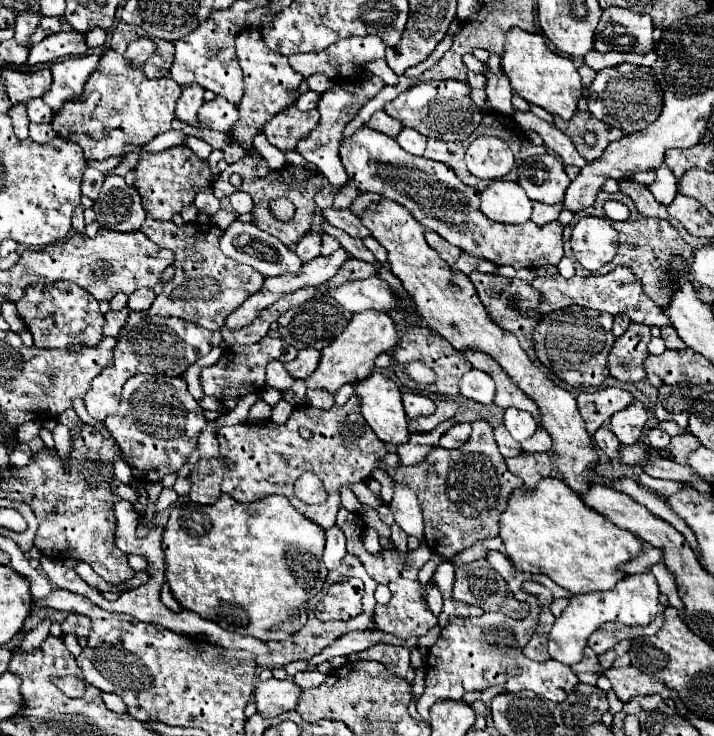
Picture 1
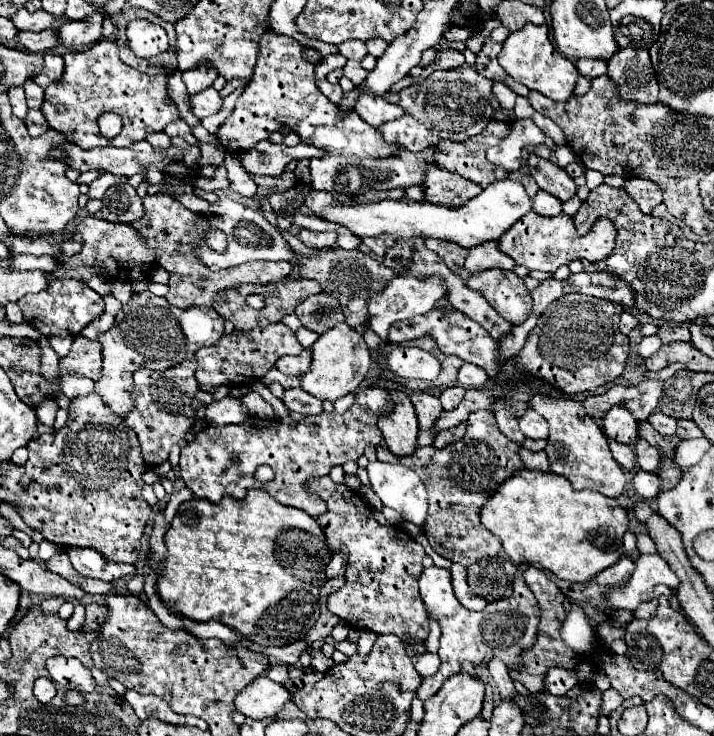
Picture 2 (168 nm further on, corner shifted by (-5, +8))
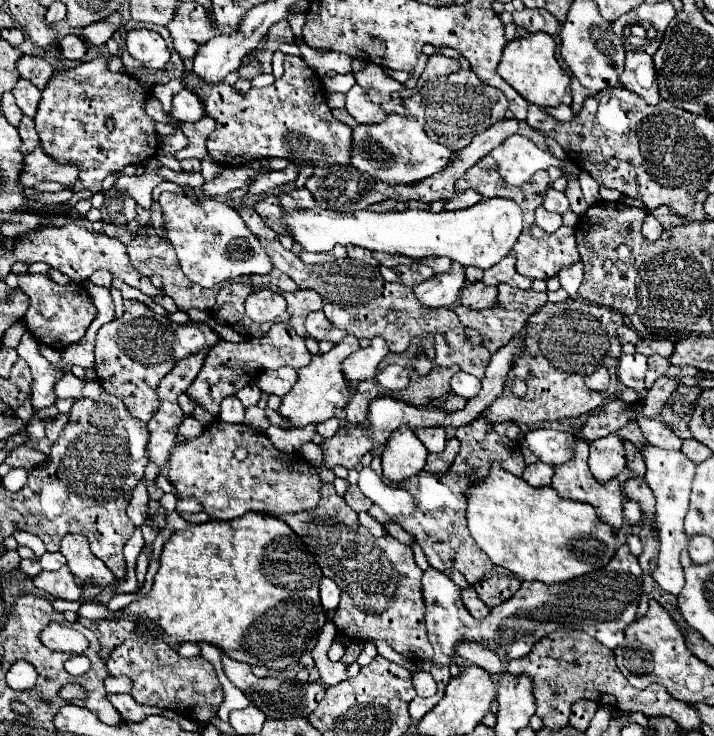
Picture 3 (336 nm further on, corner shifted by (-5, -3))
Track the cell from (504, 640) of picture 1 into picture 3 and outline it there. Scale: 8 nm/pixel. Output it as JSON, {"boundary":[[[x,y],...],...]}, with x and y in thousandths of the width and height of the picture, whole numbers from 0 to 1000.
{"boundary":[[[870,739],[861,750],[861,755],[856,758],[856,764],[850,769],[845,769],[842,774],[833,774],[833,777],[825,777],[819,783],[811,783],[811,785],[803,785],[800,791],[789,791],[789,793],[761,793],[761,791],[732,791],[730,799],[707,818],[702,818],[699,823],[693,823],[688,829],[688,834],[676,842],[668,842],[662,840],[654,826],[648,823],[646,818],[646,799],[637,796],[632,791],[629,783],[623,783],[620,777],[609,774],[609,772],[598,772],[598,777],[592,780],[592,815],[595,815],[595,826],[598,826],[598,861],[604,861],[601,872],[606,875],[606,905],[604,905],[604,918],[609,921],[612,927],[612,943],[604,946],[604,948],[578,948],[573,954],[573,970],[578,978],[590,978],[618,948],[620,948],[620,940],[623,940],[623,932],[629,927],[629,899],[632,894],[637,891],[637,872],[646,872],[646,870],[674,870],[674,875],[682,875],[688,883],[696,886],[696,891],[704,897],[704,899],[713,899],[713,897],[721,897],[721,894],[732,894],[744,886],[746,875],[752,875],[758,870],[758,851],[761,848],[780,848],[780,851],[794,851],[797,856],[817,856],[822,859],[825,864],[831,864],[833,870],[839,870],[845,878],[850,878],[853,883],[861,883],[867,875],[873,875],[873,859],[875,859],[875,851],[889,842],[892,837],[892,823],[895,823],[895,815],[898,815],[898,807],[901,807],[901,777],[895,772],[895,764],[892,758],[881,750],[881,742],[878,739]]]}

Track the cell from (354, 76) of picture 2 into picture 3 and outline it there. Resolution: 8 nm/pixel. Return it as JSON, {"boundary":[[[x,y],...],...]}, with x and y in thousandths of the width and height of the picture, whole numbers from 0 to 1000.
{"boundary":[[[494,117],[486,128],[486,141],[483,147],[489,149],[489,155],[503,166],[503,168],[522,168],[522,166],[531,166],[536,160],[542,160],[542,155],[536,152],[534,144],[522,141],[514,130],[514,125],[506,120],[506,117]]]}

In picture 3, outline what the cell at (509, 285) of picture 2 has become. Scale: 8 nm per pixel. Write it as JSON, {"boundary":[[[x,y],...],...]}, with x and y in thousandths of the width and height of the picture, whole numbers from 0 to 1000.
{"boundary":[[[651,364],[651,370],[654,380],[651,389],[646,391],[643,410],[654,418],[668,418],[668,421],[688,418],[688,413],[693,413],[693,391],[676,386],[676,367]]]}

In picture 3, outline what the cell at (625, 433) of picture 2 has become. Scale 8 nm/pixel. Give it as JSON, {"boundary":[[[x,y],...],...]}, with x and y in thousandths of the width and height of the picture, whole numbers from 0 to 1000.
{"boundary":[[[864,590],[825,603],[825,639],[839,658],[864,649],[875,639],[875,609]]]}

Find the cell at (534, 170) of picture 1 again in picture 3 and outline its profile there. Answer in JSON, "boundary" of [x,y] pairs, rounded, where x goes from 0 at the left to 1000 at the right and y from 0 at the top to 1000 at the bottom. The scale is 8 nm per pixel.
{"boundary":[[[775,255],[766,258],[766,266],[763,266],[763,274],[761,280],[769,285],[769,288],[780,288],[780,291],[789,291],[797,285],[797,272],[789,261],[780,261]]]}

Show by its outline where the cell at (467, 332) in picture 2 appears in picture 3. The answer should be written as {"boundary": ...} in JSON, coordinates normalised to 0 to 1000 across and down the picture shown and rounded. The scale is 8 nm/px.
{"boundary":[[[326,280],[329,288],[340,296],[343,307],[363,323],[366,334],[377,345],[382,361],[402,375],[408,375],[419,391],[436,391],[450,399],[452,405],[452,424],[455,429],[466,438],[469,446],[483,448],[486,454],[497,459],[525,459],[534,457],[548,478],[567,478],[573,470],[576,459],[590,459],[592,454],[606,454],[609,457],[609,473],[612,473],[612,495],[620,497],[646,497],[648,505],[657,505],[668,514],[676,514],[679,500],[685,495],[688,481],[682,478],[679,470],[665,470],[651,459],[648,454],[648,440],[637,429],[634,421],[629,418],[601,418],[590,413],[581,405],[578,391],[573,389],[559,389],[536,380],[528,364],[508,359],[503,353],[480,351],[480,353],[466,353],[455,359],[427,359],[419,348],[410,342],[399,340],[391,326],[388,315],[374,310],[363,293],[357,293],[354,283],[346,280]]]}

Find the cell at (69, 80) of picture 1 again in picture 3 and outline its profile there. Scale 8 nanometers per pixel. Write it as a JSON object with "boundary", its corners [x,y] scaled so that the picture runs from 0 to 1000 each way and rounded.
{"boundary":[[[35,73],[24,82],[24,95],[35,109],[46,111],[57,122],[66,117],[66,111],[74,103],[74,90],[63,79],[41,76],[41,73]]]}

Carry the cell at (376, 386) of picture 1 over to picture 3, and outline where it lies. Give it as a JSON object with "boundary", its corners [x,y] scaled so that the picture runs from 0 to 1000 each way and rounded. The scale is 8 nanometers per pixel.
{"boundary":[[[562,579],[542,598],[534,625],[536,647],[548,655],[564,655],[592,639],[598,609],[592,609],[590,598],[570,579]]]}

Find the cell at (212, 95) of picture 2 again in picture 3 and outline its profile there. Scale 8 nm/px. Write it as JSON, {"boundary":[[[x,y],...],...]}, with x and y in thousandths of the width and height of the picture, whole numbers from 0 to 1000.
{"boundary":[[[254,122],[239,136],[239,158],[251,166],[276,166],[287,158],[282,136],[268,122]]]}

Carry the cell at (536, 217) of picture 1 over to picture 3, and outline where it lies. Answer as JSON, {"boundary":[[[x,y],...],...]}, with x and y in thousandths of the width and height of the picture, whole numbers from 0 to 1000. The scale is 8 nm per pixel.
{"boundary":[[[755,280],[752,285],[749,285],[749,304],[755,307],[755,310],[761,310],[763,315],[777,315],[777,313],[783,313],[786,310],[786,293],[783,291],[772,291],[772,288],[766,288],[761,280]]]}

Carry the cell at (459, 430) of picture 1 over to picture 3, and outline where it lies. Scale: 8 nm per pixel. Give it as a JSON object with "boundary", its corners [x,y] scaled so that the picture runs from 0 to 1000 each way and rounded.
{"boundary":[[[637,595],[626,598],[626,606],[618,617],[601,617],[598,620],[598,630],[595,630],[595,641],[601,644],[620,644],[629,639],[629,633],[634,630],[637,620],[643,614],[643,601]]]}

